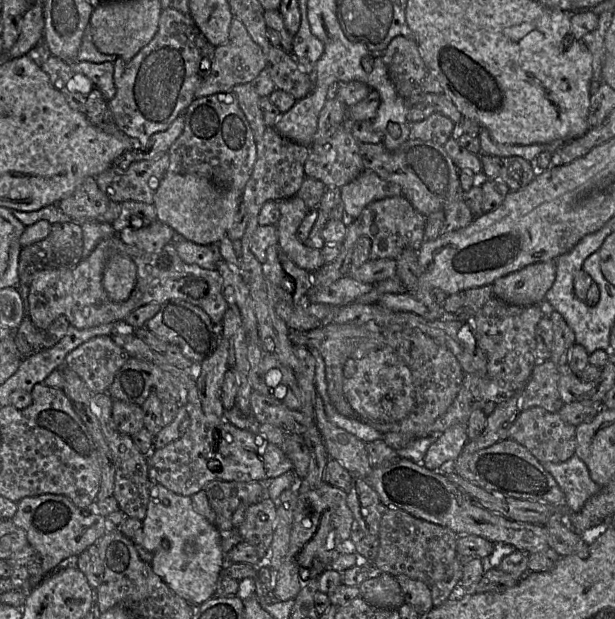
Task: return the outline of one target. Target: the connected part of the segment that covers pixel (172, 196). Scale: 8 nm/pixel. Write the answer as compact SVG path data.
M166 171L154 194L157 220L170 226L175 233L184 239L199 245L218 243L227 235L241 202L242 191L220 189L207 178L193 174L178 174Z

